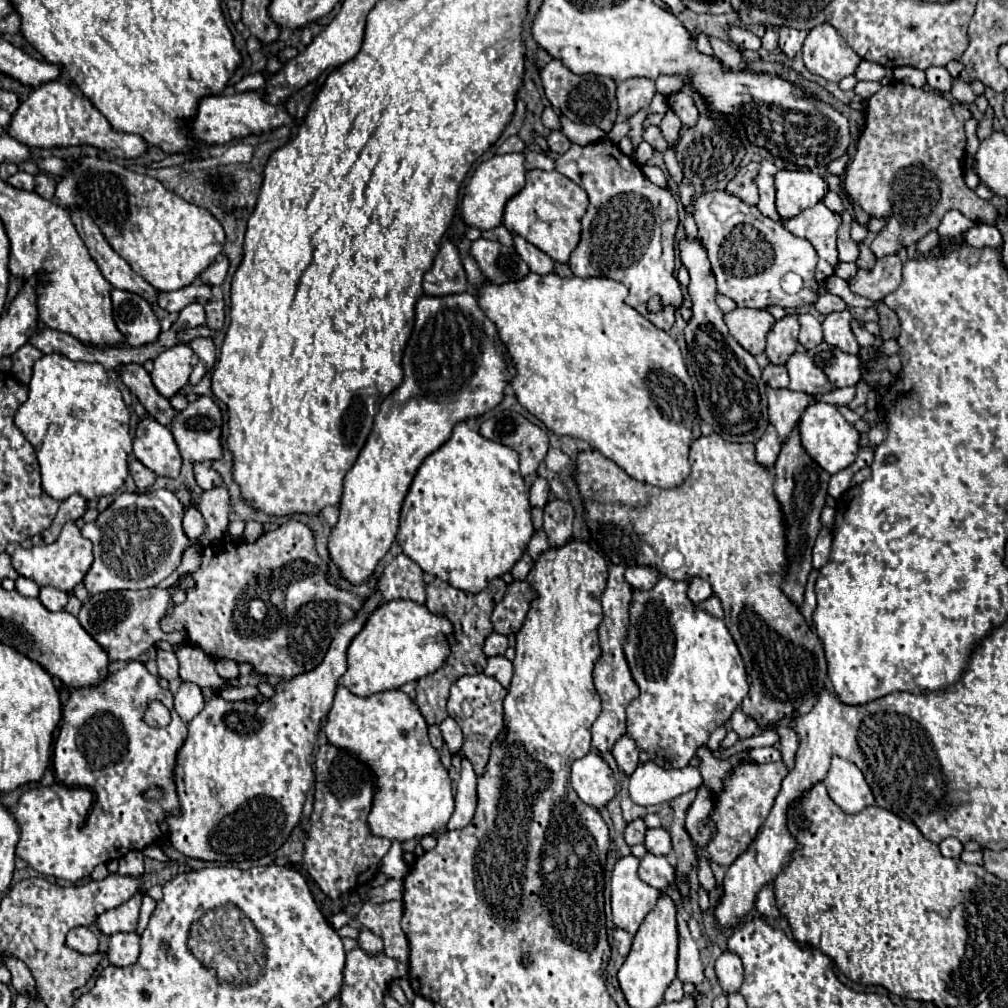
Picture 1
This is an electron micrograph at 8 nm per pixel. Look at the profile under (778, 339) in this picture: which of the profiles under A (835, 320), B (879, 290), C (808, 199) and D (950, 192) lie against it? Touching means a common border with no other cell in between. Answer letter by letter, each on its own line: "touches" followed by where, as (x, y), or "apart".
A: apart
B: apart
C: apart
D: apart

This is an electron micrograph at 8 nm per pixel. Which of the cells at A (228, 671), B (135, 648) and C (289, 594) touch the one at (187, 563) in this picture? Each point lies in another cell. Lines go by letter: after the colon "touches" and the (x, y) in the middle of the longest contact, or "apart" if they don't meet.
A: apart
B: touches (163, 589)
C: touches (200, 562)

